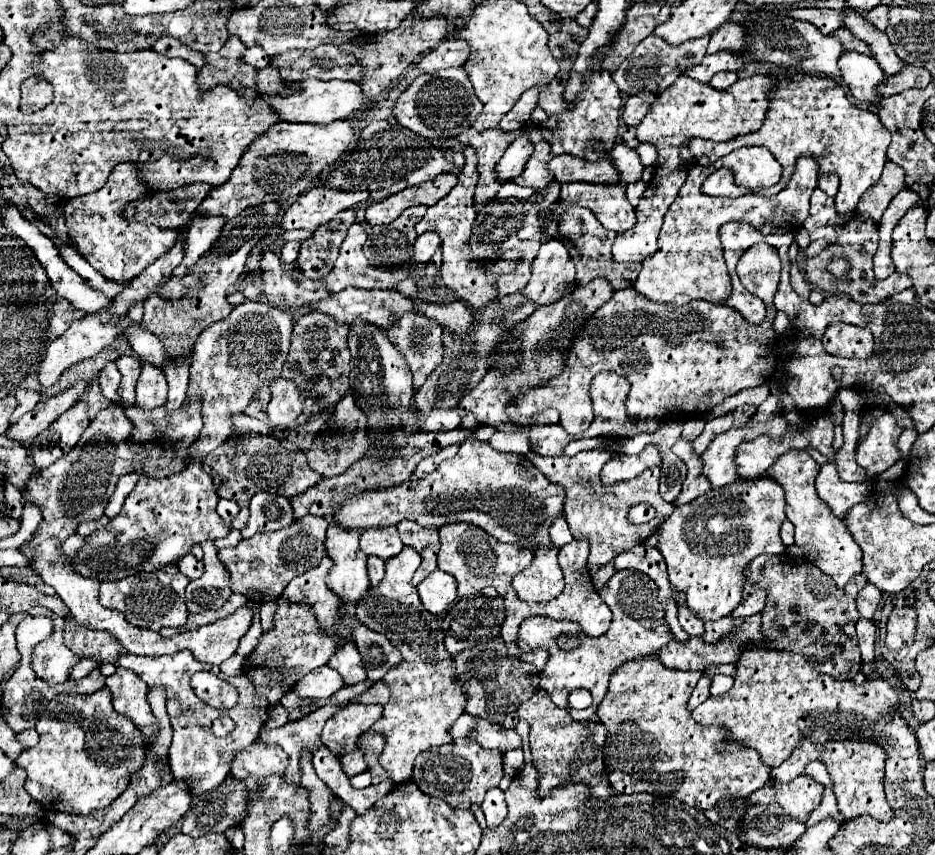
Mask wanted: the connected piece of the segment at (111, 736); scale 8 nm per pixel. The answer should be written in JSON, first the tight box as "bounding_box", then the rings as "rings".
{"bounding_box":[14,687,144,815],"rings":[[[106,687],[92,695],[58,695],[52,703],[48,703],[46,713],[36,725],[36,731],[40,735],[38,745],[22,751],[14,763],[16,767],[26,769],[28,779],[24,783],[24,789],[48,813],[64,811],[84,815],[94,809],[108,807],[128,787],[130,777],[144,763],[142,735],[130,719],[124,719],[124,715],[114,711]]]}

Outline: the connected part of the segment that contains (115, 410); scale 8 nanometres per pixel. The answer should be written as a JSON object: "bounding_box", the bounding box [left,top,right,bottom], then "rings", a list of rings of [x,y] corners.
{"bounding_box":[80,405,134,443],"rings":[[[110,405],[102,409],[92,421],[90,427],[82,433],[80,439],[96,439],[104,443],[120,443],[120,441],[132,441],[134,425],[124,415],[124,411],[116,405]]]}

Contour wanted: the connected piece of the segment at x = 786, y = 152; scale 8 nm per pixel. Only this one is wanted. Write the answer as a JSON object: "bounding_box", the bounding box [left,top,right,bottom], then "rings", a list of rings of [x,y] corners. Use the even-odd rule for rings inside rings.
{"bounding_box":[690,71,890,213],"rings":[[[782,71],[780,75],[776,75],[776,89],[772,89],[768,113],[758,131],[754,131],[752,135],[730,139],[726,143],[692,139],[690,151],[696,163],[708,165],[724,157],[728,151],[734,151],[746,145],[762,145],[770,149],[770,153],[782,165],[780,183],[756,189],[738,187],[734,183],[732,171],[728,167],[720,167],[712,171],[712,175],[702,183],[702,193],[710,197],[740,197],[748,193],[764,196],[776,195],[788,185],[788,179],[792,177],[792,171],[796,167],[796,159],[800,155],[812,155],[814,159],[818,159],[820,173],[836,173],[840,177],[842,195],[834,197],[836,209],[838,213],[850,213],[856,209],[864,191],[872,187],[876,179],[880,179],[882,167],[886,163],[886,149],[890,145],[890,135],[888,131],[884,131],[884,125],[880,123],[878,115],[852,105],[844,89],[834,79],[806,75],[806,73],[794,75],[790,71]]]}

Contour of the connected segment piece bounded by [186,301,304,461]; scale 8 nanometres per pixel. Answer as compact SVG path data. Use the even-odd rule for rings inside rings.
M246 301L234 307L226 319L212 323L200 333L192 351L190 383L186 393L186 401L202 401L204 417L200 437L188 447L192 461L202 461L210 451L232 437L232 415L242 413L254 399L254 393L264 385L270 385L271 390L271 400L266 410L269 420L278 427L296 423L296 417L304 407L304 395L298 393L292 380L280 377L290 349L292 327L292 313L268 303Z

